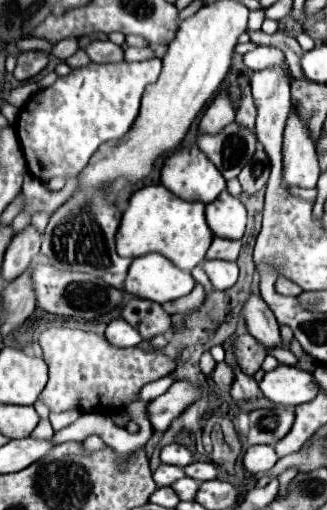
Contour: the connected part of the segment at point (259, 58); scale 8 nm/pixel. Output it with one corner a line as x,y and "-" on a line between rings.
257,46
255,50
251,50
243,56
243,62
249,70
263,70
263,68
283,62
283,52
273,46

